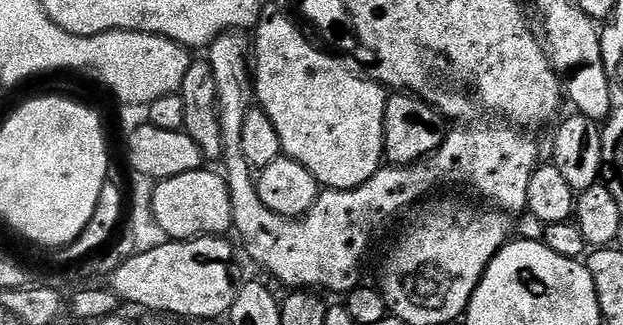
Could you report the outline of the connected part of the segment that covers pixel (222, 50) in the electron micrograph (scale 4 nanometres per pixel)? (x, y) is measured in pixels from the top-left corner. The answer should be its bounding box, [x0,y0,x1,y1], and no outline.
[208,29,540,293]

